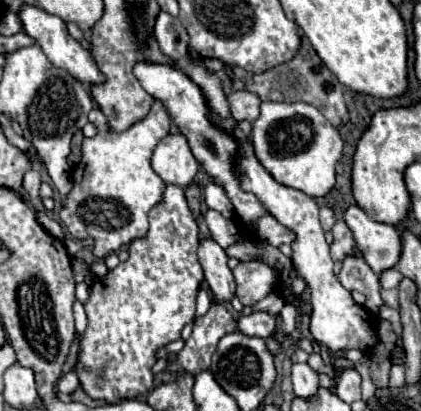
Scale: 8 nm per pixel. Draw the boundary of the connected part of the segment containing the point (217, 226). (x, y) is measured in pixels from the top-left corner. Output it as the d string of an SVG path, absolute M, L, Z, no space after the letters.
M207 209L209 213L205 213L205 223L209 227L209 233L211 237L221 245L221 247L229 247L237 241L237 225L231 221L231 219L225 219L221 213L213 211L213 209Z

